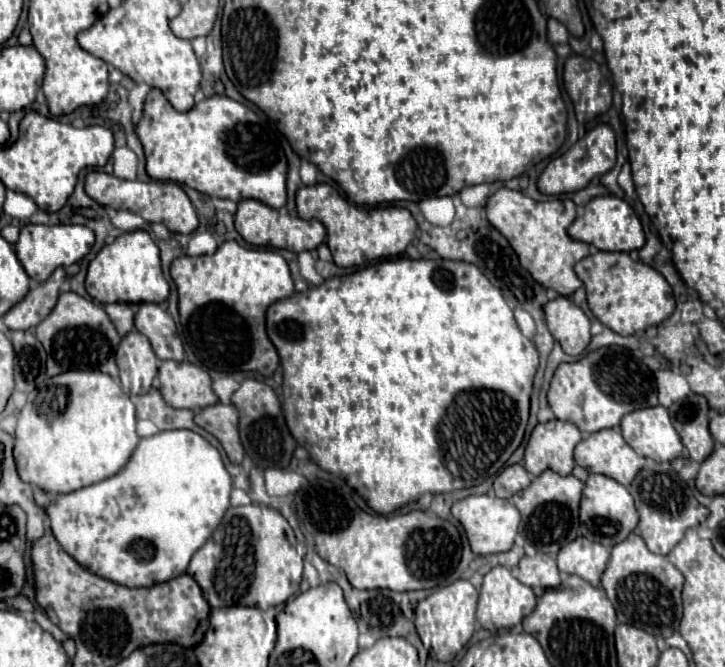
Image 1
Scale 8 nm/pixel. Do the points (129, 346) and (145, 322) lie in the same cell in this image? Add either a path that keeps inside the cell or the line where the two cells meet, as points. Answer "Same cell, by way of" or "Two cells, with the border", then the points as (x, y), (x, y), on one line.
Two cells, with the border (135, 330), (140, 331), (140, 333), (143, 333), (148, 338), (148, 341), (150, 341), (150, 345), (152, 346), (154, 353), (159, 358)

